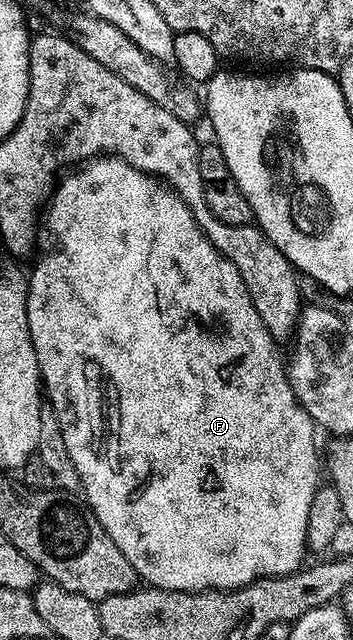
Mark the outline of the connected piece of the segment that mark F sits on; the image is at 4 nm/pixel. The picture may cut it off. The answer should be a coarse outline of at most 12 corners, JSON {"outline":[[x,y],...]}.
{"outline":[[92,160],[27,287],[148,586],[308,552],[317,426],[160,178]]}

